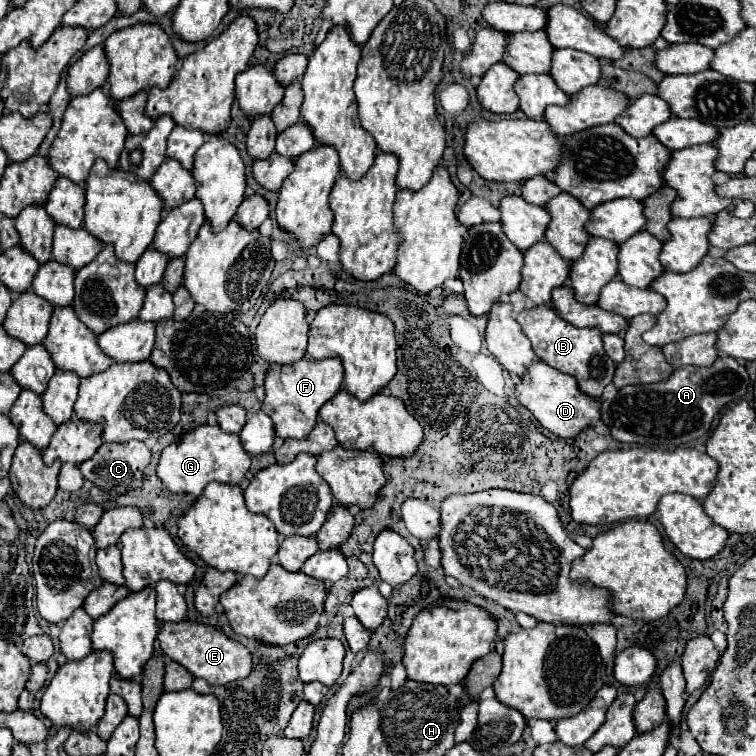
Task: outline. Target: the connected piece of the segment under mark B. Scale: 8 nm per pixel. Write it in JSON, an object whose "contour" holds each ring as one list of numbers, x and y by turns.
{"contour":[[552,308,522,310,516,320,520,322,522,332,528,336,528,340,532,342,532,350,542,362,564,374,574,376,580,392,592,398,600,398,602,390,612,382,616,366,602,348,602,332,598,328,576,328,564,322,556,312,552,312]]}

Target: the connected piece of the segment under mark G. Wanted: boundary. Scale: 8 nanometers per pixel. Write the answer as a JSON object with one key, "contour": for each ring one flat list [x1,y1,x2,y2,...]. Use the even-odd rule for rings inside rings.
{"contour":[[218,424,198,426,192,432,184,434,180,442,164,448,158,462,158,476,164,486,174,494,192,494,200,496,206,484,212,480,224,484,242,484,246,472,250,470,250,456,244,452,240,438,236,434,226,434]]}

